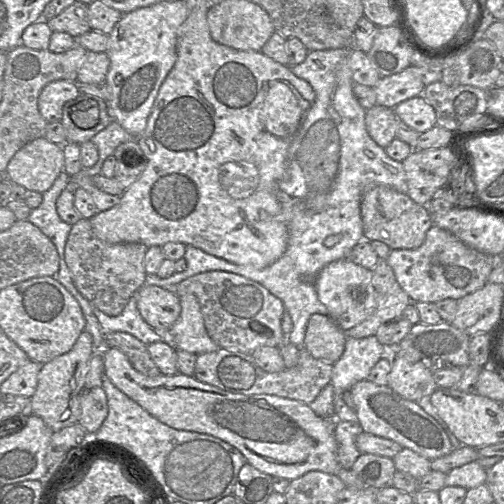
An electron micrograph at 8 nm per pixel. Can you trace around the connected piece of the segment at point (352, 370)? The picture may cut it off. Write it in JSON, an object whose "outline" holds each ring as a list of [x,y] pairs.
{"outline":[[[375,335],[359,339],[346,337],[344,352],[333,364],[330,383],[334,392],[343,399],[344,392],[357,382],[368,379],[374,365],[388,353]]]}

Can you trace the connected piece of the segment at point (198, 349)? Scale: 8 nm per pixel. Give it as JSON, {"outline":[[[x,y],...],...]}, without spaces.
{"outline":[[[193,294],[179,297],[181,313],[168,331],[168,341],[175,349],[196,355],[217,351],[219,347],[206,330],[197,297]]]}

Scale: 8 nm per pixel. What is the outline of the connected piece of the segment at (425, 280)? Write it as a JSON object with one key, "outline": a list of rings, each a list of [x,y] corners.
{"outline":[[[434,225],[428,229],[425,239],[419,247],[415,249],[392,249],[385,260],[391,267],[398,284],[413,303],[436,303],[446,298],[459,300],[486,284],[492,270],[491,255],[469,247],[450,232]]]}

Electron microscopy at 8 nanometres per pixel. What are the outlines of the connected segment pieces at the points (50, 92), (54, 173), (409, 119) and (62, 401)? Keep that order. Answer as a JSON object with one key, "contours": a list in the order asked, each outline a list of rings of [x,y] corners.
{"contours":[[[[57,80],[47,84],[38,97],[38,109],[47,123],[60,122],[64,104],[80,94],[79,84]]],[[[44,137],[26,144],[11,158],[5,176],[27,191],[44,193],[64,172],[63,147]]],[[[422,95],[398,104],[393,110],[399,120],[419,134],[436,126],[436,112]]],[[[84,330],[70,351],[41,365],[36,391],[31,397],[32,413],[39,416],[53,432],[78,422],[79,394],[93,354],[92,336]]]]}

